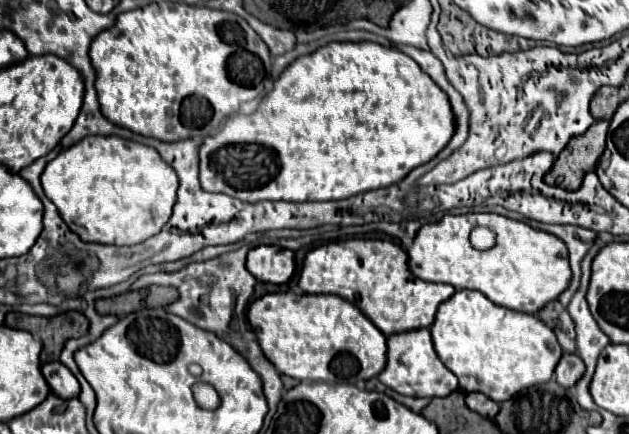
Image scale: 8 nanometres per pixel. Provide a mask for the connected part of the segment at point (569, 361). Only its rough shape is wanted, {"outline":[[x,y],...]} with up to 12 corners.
{"outline":[[564,352],[554,370],[556,382],[572,388],[584,374],[578,354]]}

